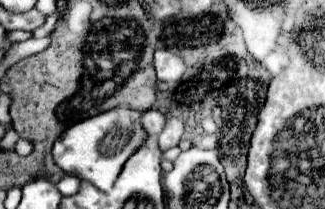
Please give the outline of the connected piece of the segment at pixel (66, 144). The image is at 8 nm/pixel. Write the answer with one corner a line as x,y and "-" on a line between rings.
112,109
110,113
100,113
98,117
90,117
72,125
54,143
54,163
62,171
74,173
78,179
90,181
102,191
112,189
122,165
146,139
146,131
140,125
140,115
142,111

